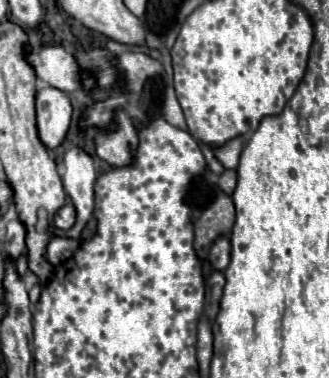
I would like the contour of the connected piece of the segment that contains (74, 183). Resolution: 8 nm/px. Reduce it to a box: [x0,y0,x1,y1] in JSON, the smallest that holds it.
[63,146,95,239]

